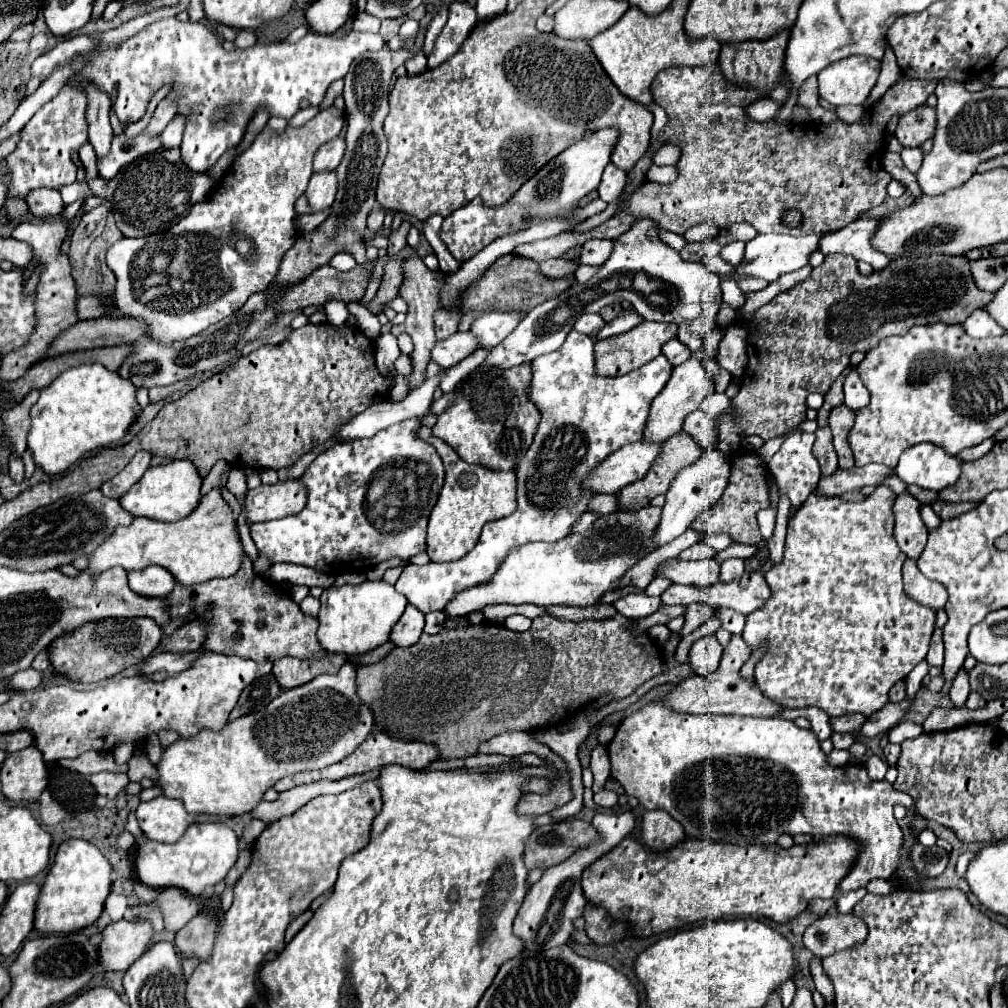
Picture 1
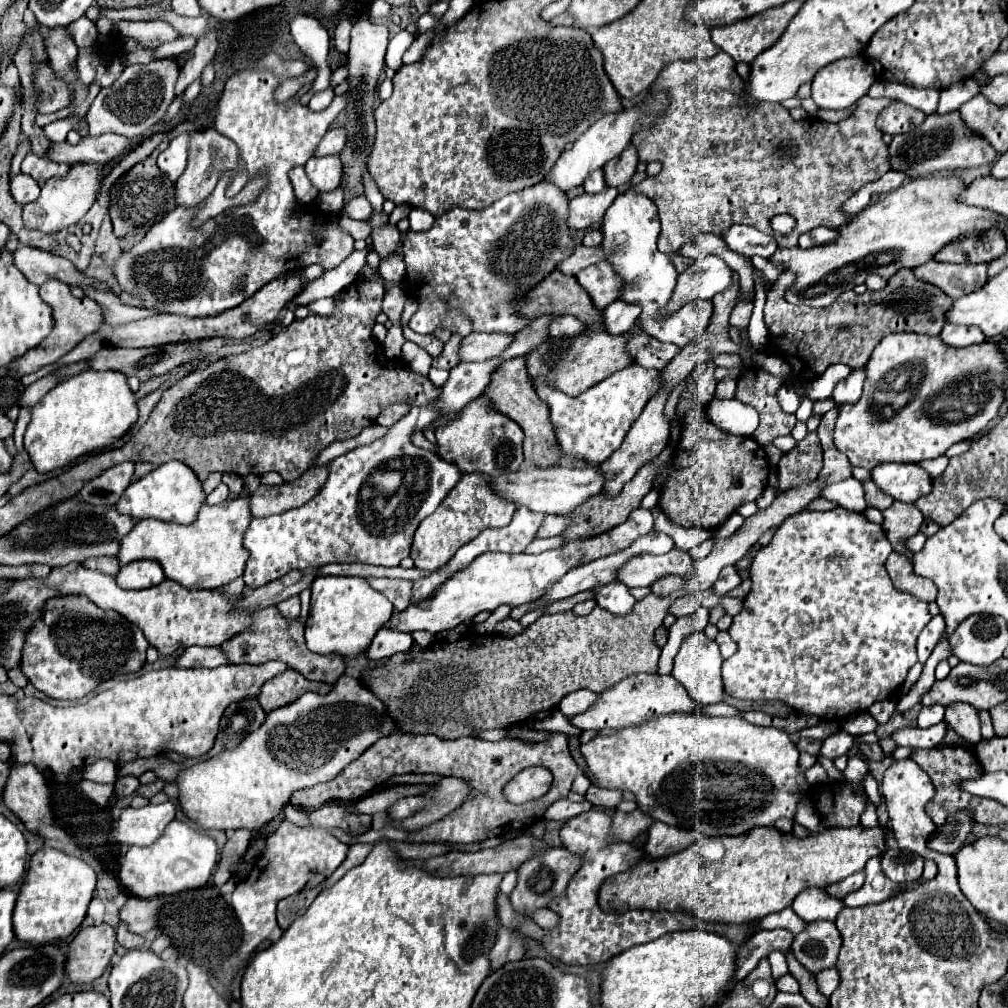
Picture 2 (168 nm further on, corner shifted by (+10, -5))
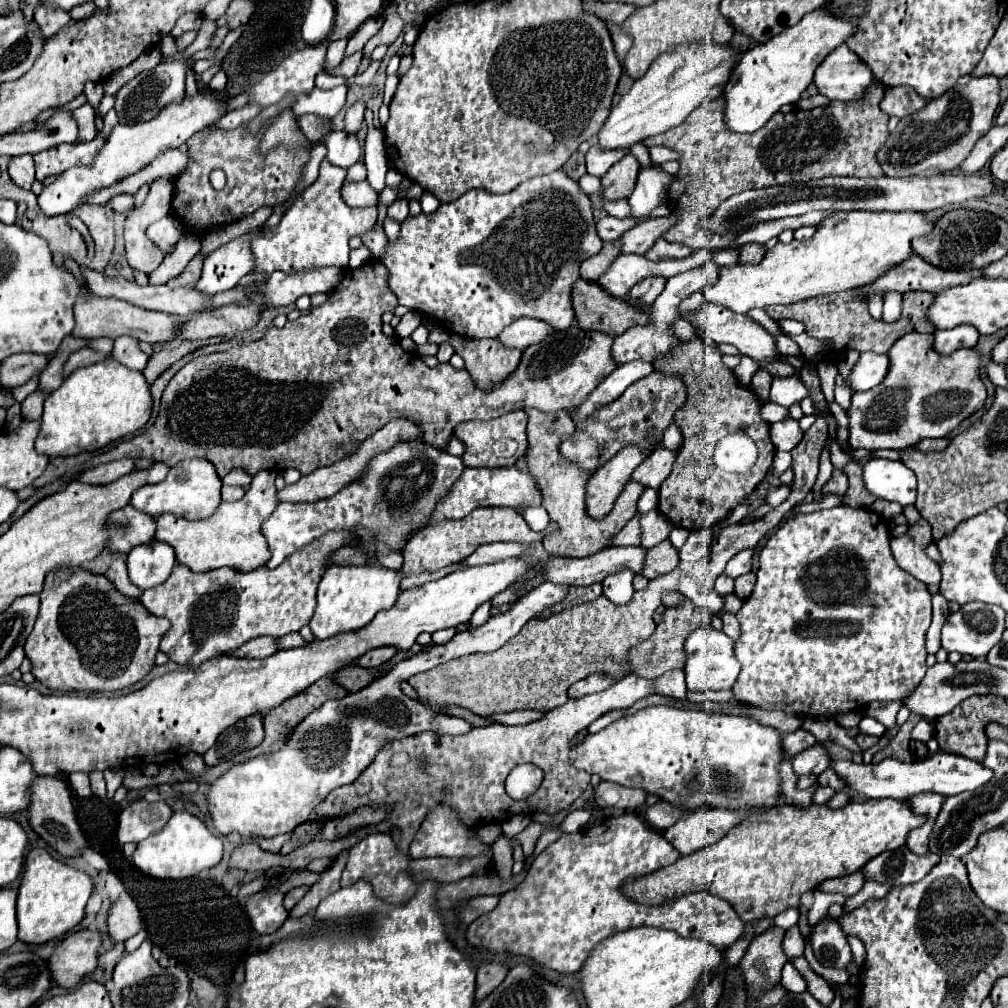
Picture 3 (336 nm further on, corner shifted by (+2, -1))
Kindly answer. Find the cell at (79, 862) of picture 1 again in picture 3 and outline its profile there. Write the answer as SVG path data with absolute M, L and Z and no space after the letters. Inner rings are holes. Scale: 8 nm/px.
M33 848L25 858L25 872L17 896L19 940L27 944L45 944L73 930L85 916L85 904L93 892L93 882L79 872L49 856L43 848Z

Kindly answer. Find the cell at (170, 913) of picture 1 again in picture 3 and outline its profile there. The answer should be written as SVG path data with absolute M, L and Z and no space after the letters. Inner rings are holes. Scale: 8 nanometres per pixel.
M123 892L109 910L107 916L107 934L113 942L125 942L127 938L135 936L141 926L141 914L133 898Z

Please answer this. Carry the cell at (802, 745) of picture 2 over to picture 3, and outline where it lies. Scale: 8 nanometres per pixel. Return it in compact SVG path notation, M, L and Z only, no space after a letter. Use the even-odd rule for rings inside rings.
M795 730L795 732L787 734L787 736L783 736L783 750L785 750L785 754L787 754L789 758L793 758L795 754L799 754L799 752L803 752L805 748L813 746L815 742L817 742L815 736L809 734L807 730Z

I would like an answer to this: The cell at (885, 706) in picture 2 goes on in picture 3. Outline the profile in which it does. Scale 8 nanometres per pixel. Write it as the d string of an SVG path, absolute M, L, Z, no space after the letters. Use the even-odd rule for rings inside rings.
M871 702L865 708L865 714L879 720L887 730L895 728L895 716L901 708L901 702Z

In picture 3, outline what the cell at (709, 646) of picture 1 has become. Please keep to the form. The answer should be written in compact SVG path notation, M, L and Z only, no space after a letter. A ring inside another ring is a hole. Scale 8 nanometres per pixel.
M713 628L695 630L685 642L685 650L687 650L685 678L689 690L731 690L741 666L735 660L733 640L727 634Z

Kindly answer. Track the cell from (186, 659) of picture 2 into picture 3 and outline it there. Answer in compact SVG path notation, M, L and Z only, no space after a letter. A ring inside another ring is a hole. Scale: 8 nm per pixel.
M259 636L259 638L243 644L231 656L235 656L235 658L267 658L279 650L279 646L275 646L275 642L277 642L277 638L273 638L273 636Z

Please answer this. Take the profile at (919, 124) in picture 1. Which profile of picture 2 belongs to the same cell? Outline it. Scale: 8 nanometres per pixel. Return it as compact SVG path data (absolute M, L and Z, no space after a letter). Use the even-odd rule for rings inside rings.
M895 102L893 106L885 108L877 118L877 128L883 134L905 134L907 130L913 130L925 120L925 114L917 108L911 108L903 102Z

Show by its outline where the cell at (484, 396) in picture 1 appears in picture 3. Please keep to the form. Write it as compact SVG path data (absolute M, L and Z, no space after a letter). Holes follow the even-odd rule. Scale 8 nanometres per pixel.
M523 410L503 414L495 420L487 422L461 422L455 428L455 436L467 446L465 454L461 456L465 466L485 466L485 468L499 468L499 466L511 466L517 462L517 458L527 450L527 414Z

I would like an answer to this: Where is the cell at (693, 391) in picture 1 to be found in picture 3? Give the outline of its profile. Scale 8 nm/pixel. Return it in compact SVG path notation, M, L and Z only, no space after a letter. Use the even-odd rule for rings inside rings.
M629 444L589 478L585 488L585 504L587 504L585 510L589 518L601 520L611 512L617 496L631 480L631 472L647 456L649 452L641 452L637 450L635 444Z

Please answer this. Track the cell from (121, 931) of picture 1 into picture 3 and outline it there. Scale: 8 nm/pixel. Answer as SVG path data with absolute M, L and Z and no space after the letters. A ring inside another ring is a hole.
M97 930L71 932L49 958L53 982L63 988L75 988L85 974L95 970L99 946L101 934Z

